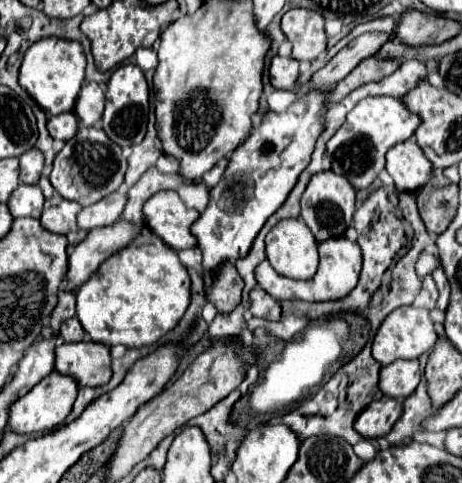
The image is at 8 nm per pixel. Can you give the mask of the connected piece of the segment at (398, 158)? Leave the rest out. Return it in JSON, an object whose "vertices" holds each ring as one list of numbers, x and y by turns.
{"vertices":[[410,138,408,142,396,144,386,154,386,170,394,178,394,184,400,192,414,192,426,186,432,178,432,164,424,158,416,140]]}

